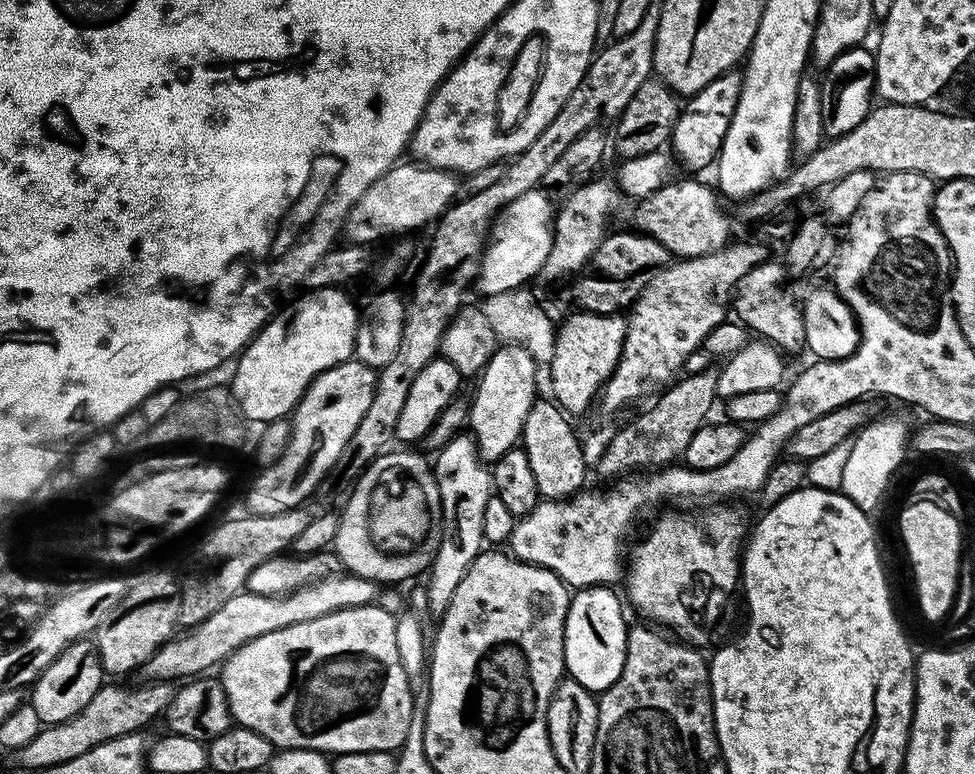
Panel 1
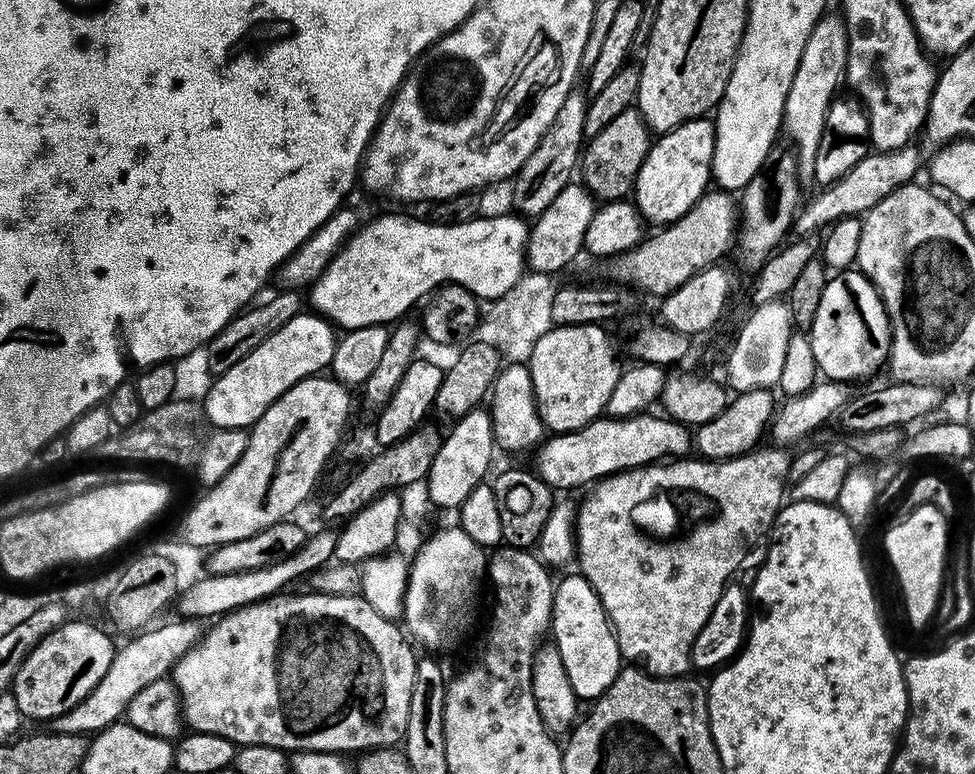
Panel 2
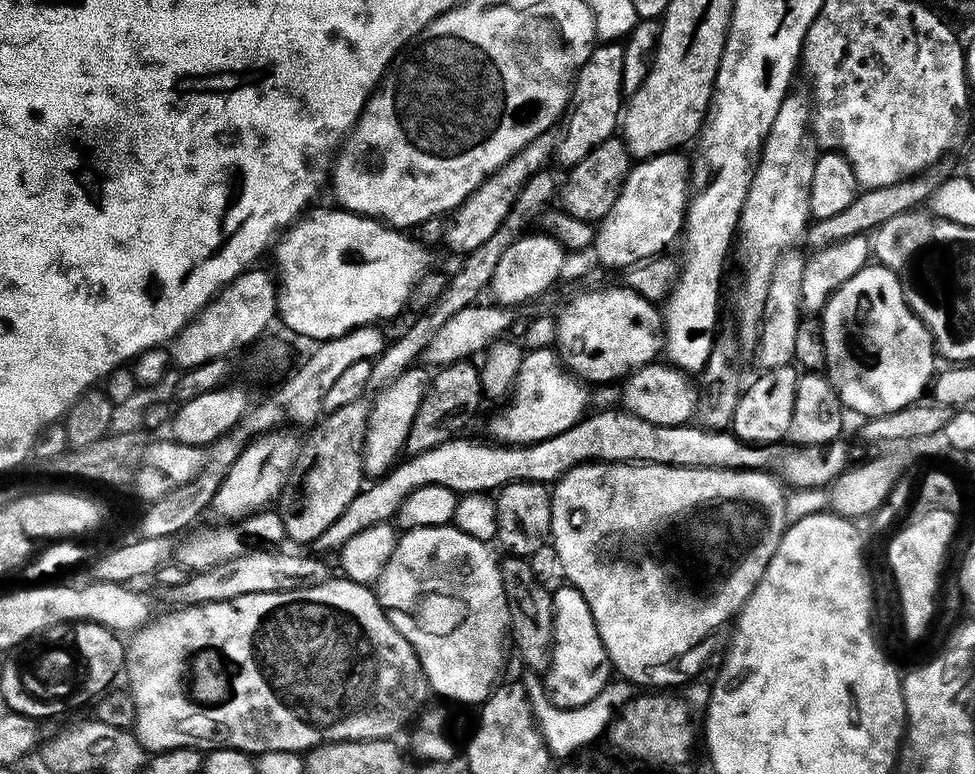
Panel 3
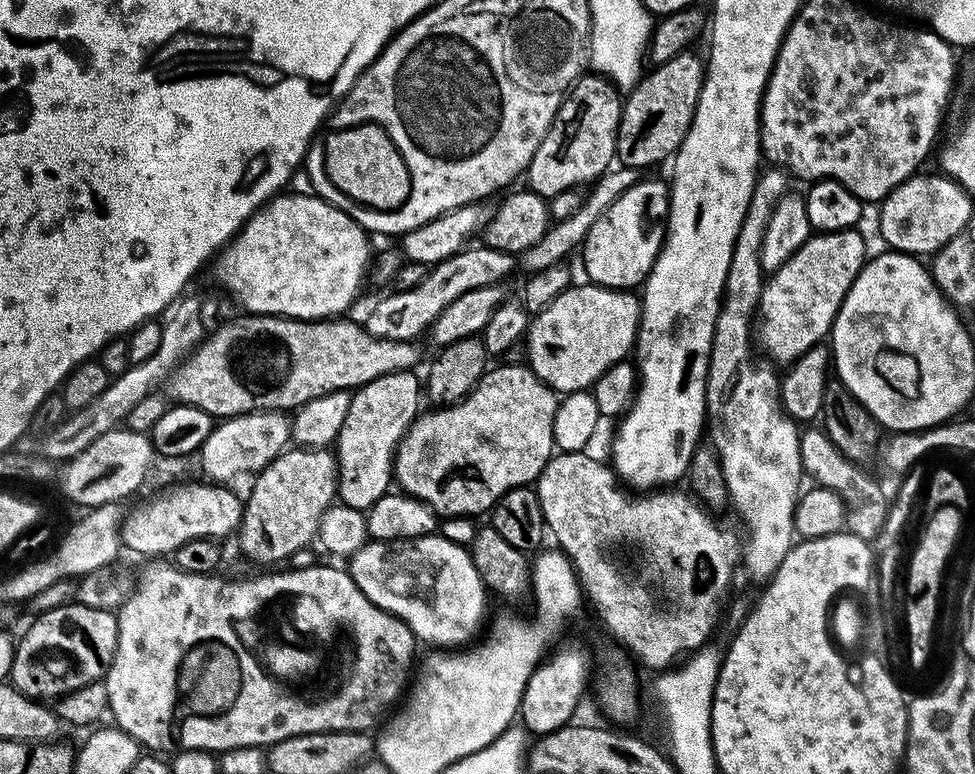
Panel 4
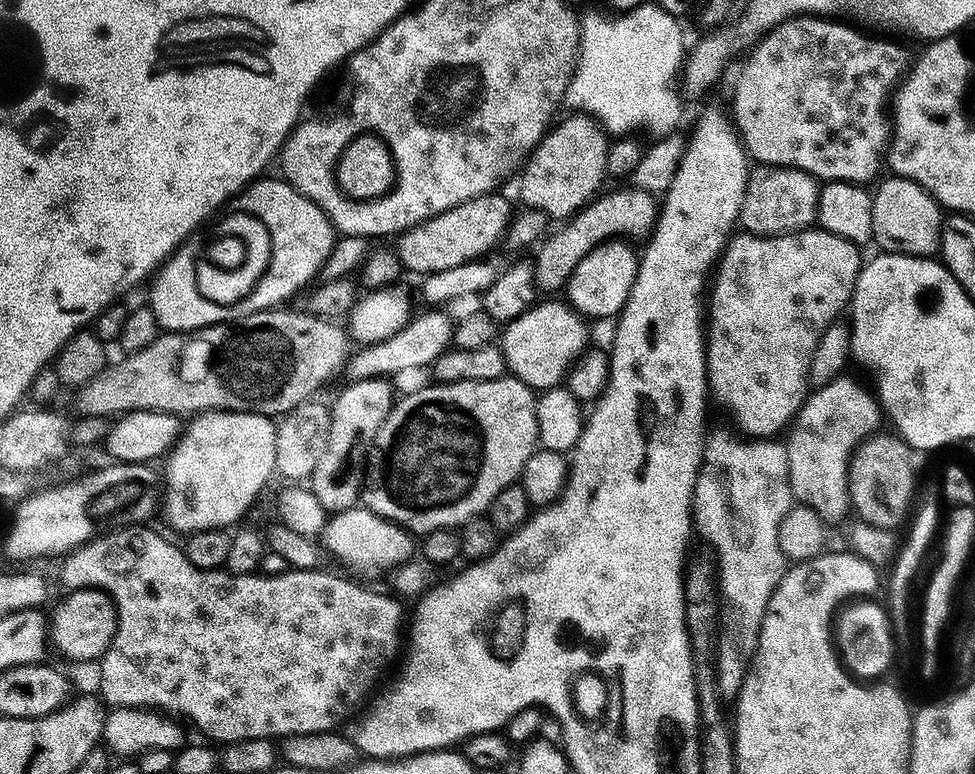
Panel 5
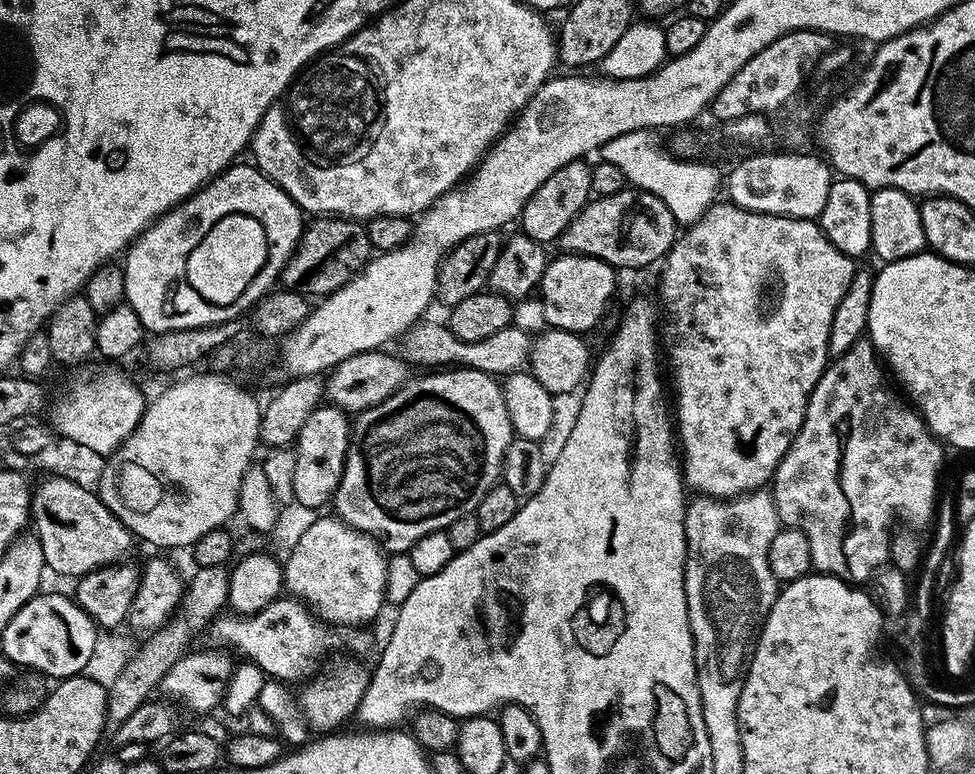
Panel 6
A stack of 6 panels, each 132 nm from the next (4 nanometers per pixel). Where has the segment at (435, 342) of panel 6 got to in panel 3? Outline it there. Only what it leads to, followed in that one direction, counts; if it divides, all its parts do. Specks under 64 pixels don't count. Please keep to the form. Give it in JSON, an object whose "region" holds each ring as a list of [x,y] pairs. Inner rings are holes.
{"region":[[[617,286],[617,288],[596,288],[593,292],[582,292],[561,310],[560,316],[555,317],[555,322],[554,348],[560,359],[579,379],[585,382],[593,380],[593,385],[596,386],[623,381],[644,364],[653,363],[659,357],[656,355],[659,352],[661,355],[664,348],[664,317],[661,309],[653,301],[639,296],[632,288]]]}

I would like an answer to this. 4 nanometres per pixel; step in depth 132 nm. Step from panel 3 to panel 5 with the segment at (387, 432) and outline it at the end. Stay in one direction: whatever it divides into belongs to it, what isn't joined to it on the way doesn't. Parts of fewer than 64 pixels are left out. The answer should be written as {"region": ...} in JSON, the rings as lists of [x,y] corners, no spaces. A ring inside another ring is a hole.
{"region":[[[377,378],[375,380],[354,380],[345,383],[345,388],[336,396],[336,401],[331,401],[330,432],[326,438],[326,446],[322,446],[322,458],[318,458],[318,466],[314,466],[310,477],[310,487],[314,498],[322,502],[325,513],[335,514],[347,508],[357,507],[362,496],[362,485],[366,479],[366,461],[368,450],[372,446],[372,439],[378,434],[378,426],[390,414],[394,403],[392,388],[387,379]]]}

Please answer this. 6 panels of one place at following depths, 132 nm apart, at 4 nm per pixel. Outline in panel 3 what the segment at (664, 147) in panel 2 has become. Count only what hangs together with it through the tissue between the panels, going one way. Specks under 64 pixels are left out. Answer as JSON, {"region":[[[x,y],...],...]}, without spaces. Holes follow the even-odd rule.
{"region":[[[683,151],[667,152],[652,156],[649,160],[633,163],[628,169],[628,177],[618,194],[618,202],[610,206],[610,214],[598,221],[594,228],[591,248],[597,252],[597,262],[601,269],[620,268],[627,270],[669,251],[675,240],[681,235],[684,217],[688,211],[690,191],[688,192],[688,160]]]}

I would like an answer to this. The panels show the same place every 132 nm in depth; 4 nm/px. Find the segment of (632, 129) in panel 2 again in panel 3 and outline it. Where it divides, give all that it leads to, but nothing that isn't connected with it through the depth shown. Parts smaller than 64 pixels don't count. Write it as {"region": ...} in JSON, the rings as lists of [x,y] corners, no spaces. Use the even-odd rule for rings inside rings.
{"region":[[[613,138],[602,142],[597,148],[590,150],[590,154],[582,158],[582,162],[567,169],[568,177],[564,184],[562,180],[558,188],[559,207],[566,214],[595,225],[606,214],[610,214],[610,206],[618,202],[618,194],[626,182],[629,167],[630,157],[623,139]]]}

